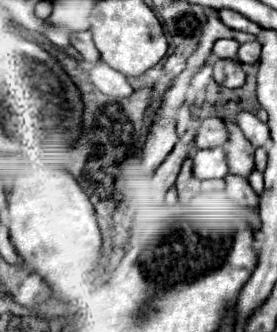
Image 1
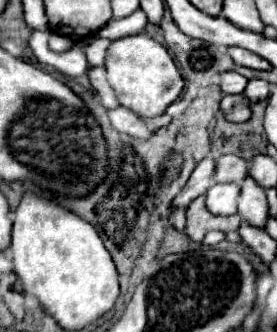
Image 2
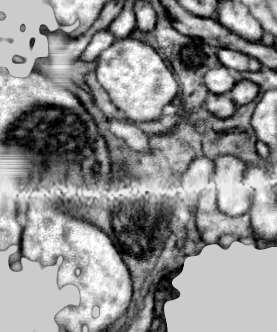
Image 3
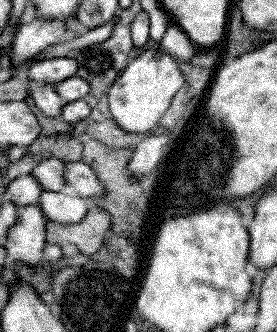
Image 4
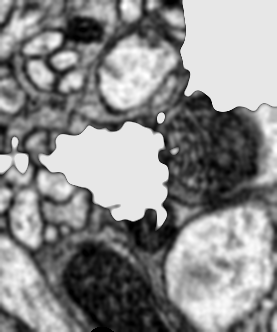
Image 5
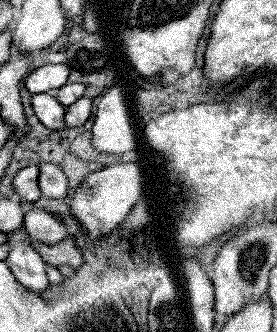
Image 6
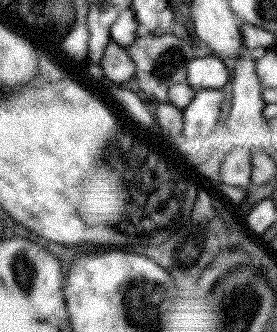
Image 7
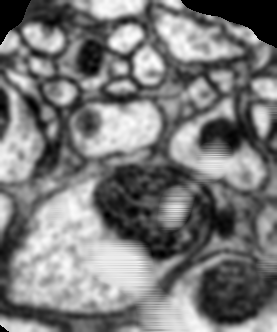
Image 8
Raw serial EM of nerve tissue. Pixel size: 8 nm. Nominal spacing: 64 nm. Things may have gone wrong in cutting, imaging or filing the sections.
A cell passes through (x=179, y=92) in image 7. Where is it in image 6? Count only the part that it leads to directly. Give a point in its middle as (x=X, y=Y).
(x=67, y=95)

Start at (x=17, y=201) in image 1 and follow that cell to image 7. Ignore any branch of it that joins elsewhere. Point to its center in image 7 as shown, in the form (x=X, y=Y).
(x=130, y=312)

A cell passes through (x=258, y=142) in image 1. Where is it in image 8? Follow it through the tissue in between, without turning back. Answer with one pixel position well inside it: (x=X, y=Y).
(x=268, y=89)

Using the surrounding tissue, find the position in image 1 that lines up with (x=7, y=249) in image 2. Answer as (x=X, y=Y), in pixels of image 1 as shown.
(x=2, y=232)

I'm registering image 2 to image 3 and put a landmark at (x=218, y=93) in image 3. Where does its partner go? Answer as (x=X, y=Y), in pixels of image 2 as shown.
(x=227, y=93)

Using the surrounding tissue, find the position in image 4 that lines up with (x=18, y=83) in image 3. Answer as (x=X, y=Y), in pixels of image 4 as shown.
(x=231, y=77)

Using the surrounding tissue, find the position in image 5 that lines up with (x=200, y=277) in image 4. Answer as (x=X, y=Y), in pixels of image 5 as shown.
(x=230, y=260)

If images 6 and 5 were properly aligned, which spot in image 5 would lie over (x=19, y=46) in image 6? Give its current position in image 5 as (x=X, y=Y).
(x=20, y=11)

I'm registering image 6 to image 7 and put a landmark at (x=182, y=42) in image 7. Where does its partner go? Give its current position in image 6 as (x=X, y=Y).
(x=74, y=46)

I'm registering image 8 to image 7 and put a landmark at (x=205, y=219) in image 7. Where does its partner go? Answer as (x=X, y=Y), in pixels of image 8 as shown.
(x=214, y=193)

